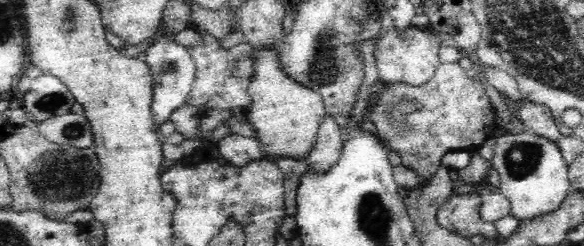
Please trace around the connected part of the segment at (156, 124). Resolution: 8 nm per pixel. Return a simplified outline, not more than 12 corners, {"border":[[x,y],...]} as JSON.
{"border":[[164,36],[146,50],[154,132],[185,103],[195,63]]}

